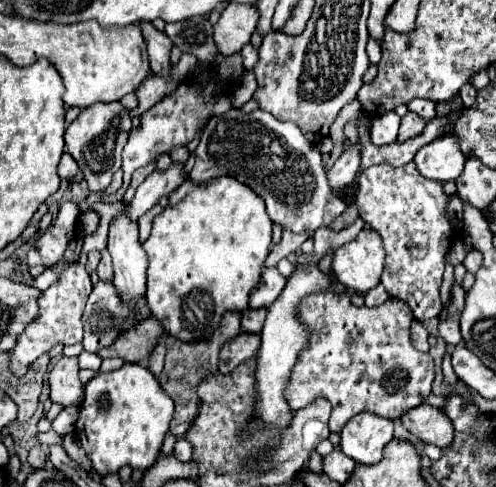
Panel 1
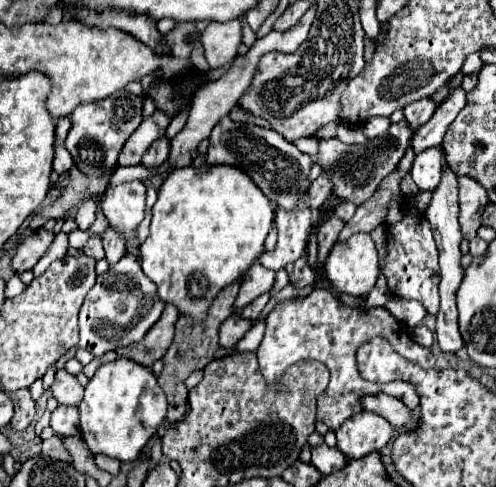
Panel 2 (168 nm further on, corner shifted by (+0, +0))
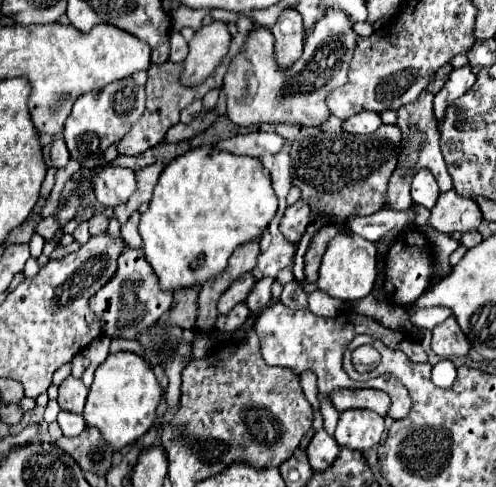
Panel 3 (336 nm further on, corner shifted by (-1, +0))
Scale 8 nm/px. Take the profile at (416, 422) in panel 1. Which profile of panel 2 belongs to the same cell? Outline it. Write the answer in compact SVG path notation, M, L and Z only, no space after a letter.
M370 394L370 396L362 396L362 410L368 410L368 412L376 412L380 414L382 418L386 418L394 428L400 428L400 426L406 426L410 424L412 420L412 414L410 410L402 404L402 400L394 398L394 396L388 396L388 394Z

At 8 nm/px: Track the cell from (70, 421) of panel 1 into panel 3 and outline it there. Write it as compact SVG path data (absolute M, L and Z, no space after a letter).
M65 410L59 412L57 422L59 422L59 426L61 426L61 430L63 430L65 436L79 436L85 430L85 426L87 426L81 414L65 412Z

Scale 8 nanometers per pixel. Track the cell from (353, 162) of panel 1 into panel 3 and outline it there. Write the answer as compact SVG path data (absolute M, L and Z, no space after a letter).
M297 200L293 206L285 210L285 216L281 220L283 236L291 242L299 242L307 224L311 222L311 206L305 200Z

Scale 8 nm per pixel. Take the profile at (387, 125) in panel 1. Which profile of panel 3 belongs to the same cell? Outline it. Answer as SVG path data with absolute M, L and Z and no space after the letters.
M363 112L363 114L355 114L351 118L347 118L343 122L345 132L351 134L373 134L379 126L381 126L381 116L375 112Z

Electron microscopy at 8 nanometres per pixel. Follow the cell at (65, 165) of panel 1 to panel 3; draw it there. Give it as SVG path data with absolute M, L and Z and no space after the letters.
M57 136L53 142L53 148L51 148L51 164L55 168L65 168L69 160L71 160L71 156L69 156L69 150L65 146L65 140L61 136Z

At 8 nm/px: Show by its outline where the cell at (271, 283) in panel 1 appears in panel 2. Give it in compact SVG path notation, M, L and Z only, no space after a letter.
M258 262L254 266L250 266L250 270L246 270L246 274L244 274L238 298L234 302L236 312L240 312L244 306L248 306L260 294L272 290L272 284L274 284L274 272L272 270L266 270Z

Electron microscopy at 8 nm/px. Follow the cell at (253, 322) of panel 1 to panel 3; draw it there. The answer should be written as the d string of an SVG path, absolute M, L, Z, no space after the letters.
M259 278L255 292L245 302L251 312L259 312L271 302L271 284L273 284L271 278Z

